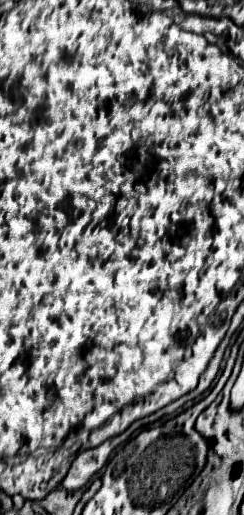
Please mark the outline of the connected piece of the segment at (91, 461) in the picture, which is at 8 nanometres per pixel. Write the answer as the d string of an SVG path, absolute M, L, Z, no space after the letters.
M124 433L118 435L118 437L112 437L112 439L108 439L108 441L104 441L102 445L98 445L98 447L94 447L94 449L82 451L82 453L74 459L74 463L72 463L68 475L64 477L64 481L60 483L60 487L66 489L66 491L74 491L74 489L84 487L84 485L108 463L110 455L112 455L112 453L116 451L116 447L122 445L122 443L124 443Z

